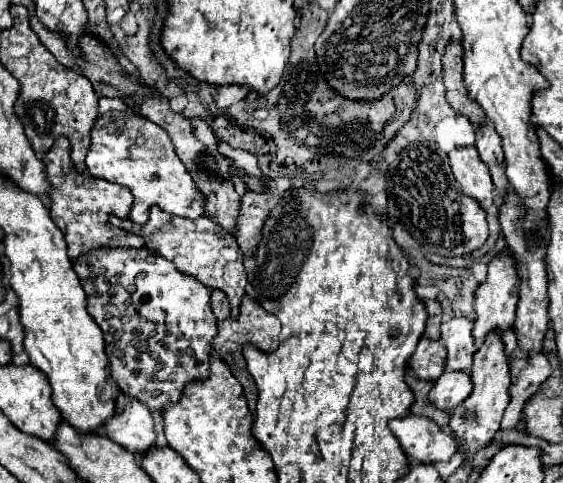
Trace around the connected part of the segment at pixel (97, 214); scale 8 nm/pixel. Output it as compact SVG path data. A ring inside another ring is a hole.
M59 137L53 147L45 153L43 165L47 171L47 179L51 183L49 199L51 199L51 217L55 225L63 231L67 241L69 257L79 257L81 253L87 253L97 247L143 247L143 239L135 233L125 233L121 229L115 229L109 225L109 215L127 217L127 209L131 209L131 191L123 185L95 179L87 173L77 173L69 159L69 141L65 137Z

